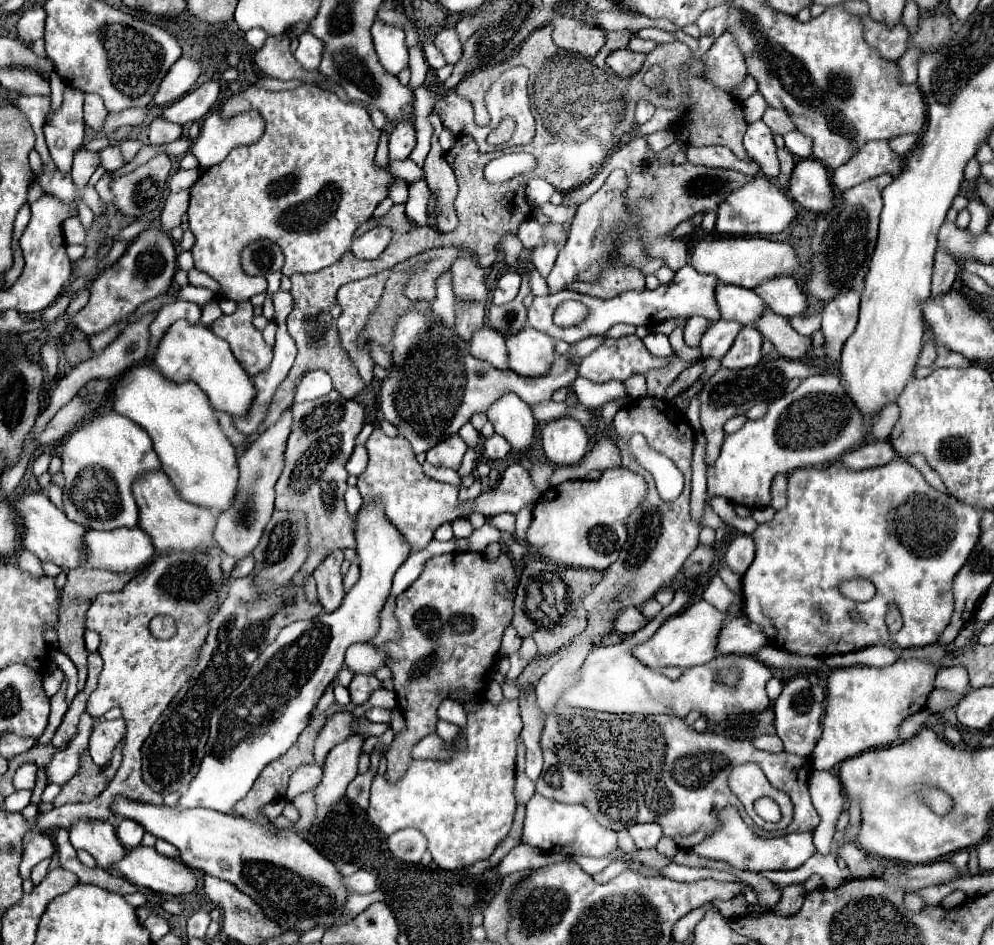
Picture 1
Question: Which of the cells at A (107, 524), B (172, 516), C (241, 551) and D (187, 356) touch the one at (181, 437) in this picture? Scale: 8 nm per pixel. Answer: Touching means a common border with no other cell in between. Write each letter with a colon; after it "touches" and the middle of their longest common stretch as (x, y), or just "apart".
A: touches (143, 430)
B: touches (181, 497)
C: touches (236, 487)
D: touches (183, 381)

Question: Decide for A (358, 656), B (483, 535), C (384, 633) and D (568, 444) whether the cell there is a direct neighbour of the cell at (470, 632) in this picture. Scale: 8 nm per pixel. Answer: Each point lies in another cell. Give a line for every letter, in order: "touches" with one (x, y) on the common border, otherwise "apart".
A: touches (381, 652)
B: touches (475, 552)
C: touches (397, 624)
D: apart

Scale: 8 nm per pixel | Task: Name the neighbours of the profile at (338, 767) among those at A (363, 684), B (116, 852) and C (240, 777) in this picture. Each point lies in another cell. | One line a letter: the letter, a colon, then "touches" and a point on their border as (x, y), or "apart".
A: apart
B: apart
C: apart

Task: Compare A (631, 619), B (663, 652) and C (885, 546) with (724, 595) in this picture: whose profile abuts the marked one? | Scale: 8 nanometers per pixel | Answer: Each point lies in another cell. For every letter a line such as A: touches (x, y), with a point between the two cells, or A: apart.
A: apart
B: touches (714, 606)
C: touches (742, 599)

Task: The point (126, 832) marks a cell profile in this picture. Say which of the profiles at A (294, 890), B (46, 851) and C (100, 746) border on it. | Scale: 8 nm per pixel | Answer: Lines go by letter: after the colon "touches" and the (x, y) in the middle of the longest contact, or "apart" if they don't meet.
A: touches (132, 820)
B: apart
C: apart

